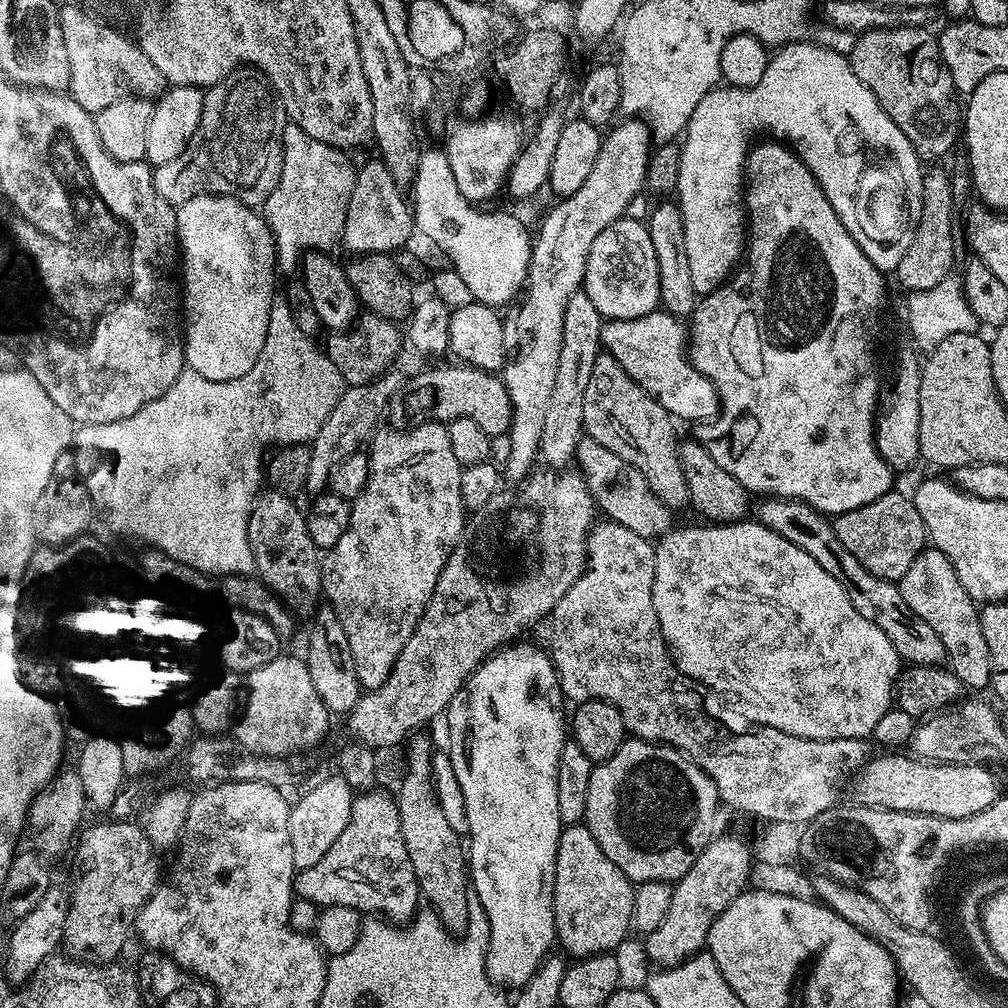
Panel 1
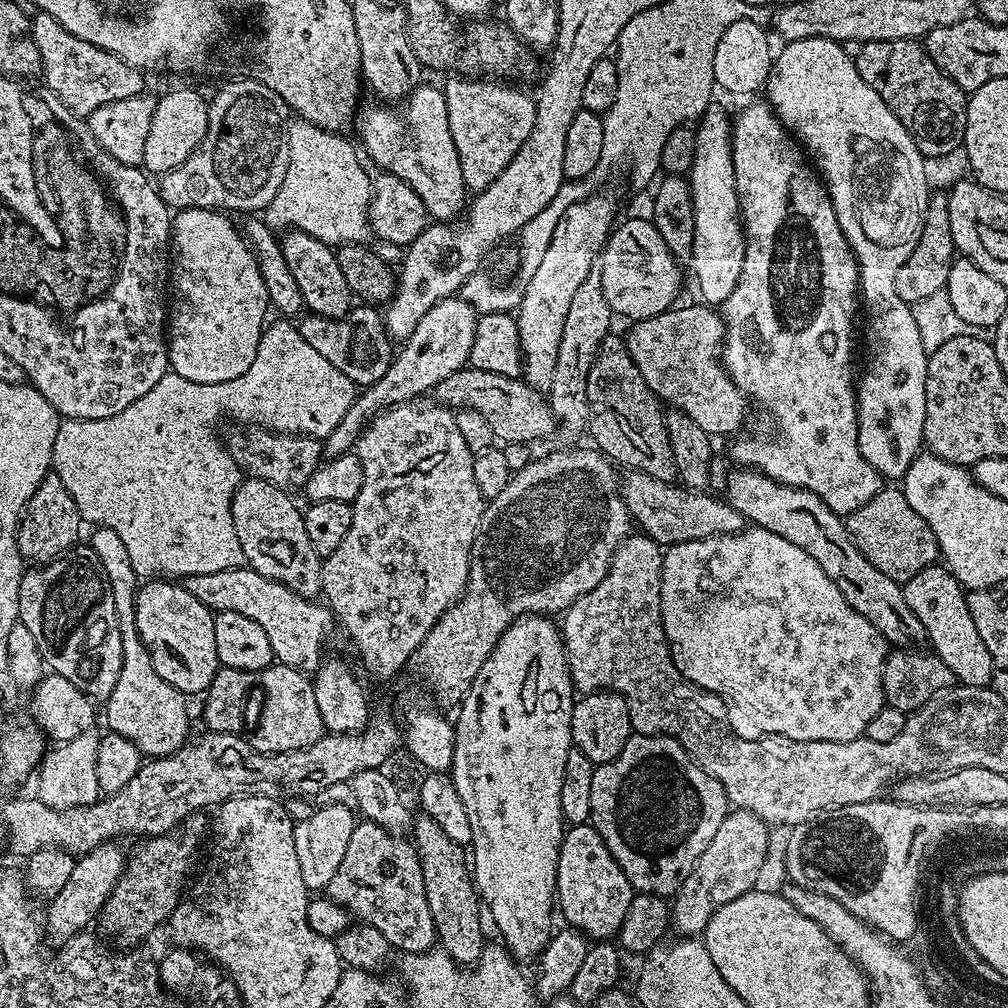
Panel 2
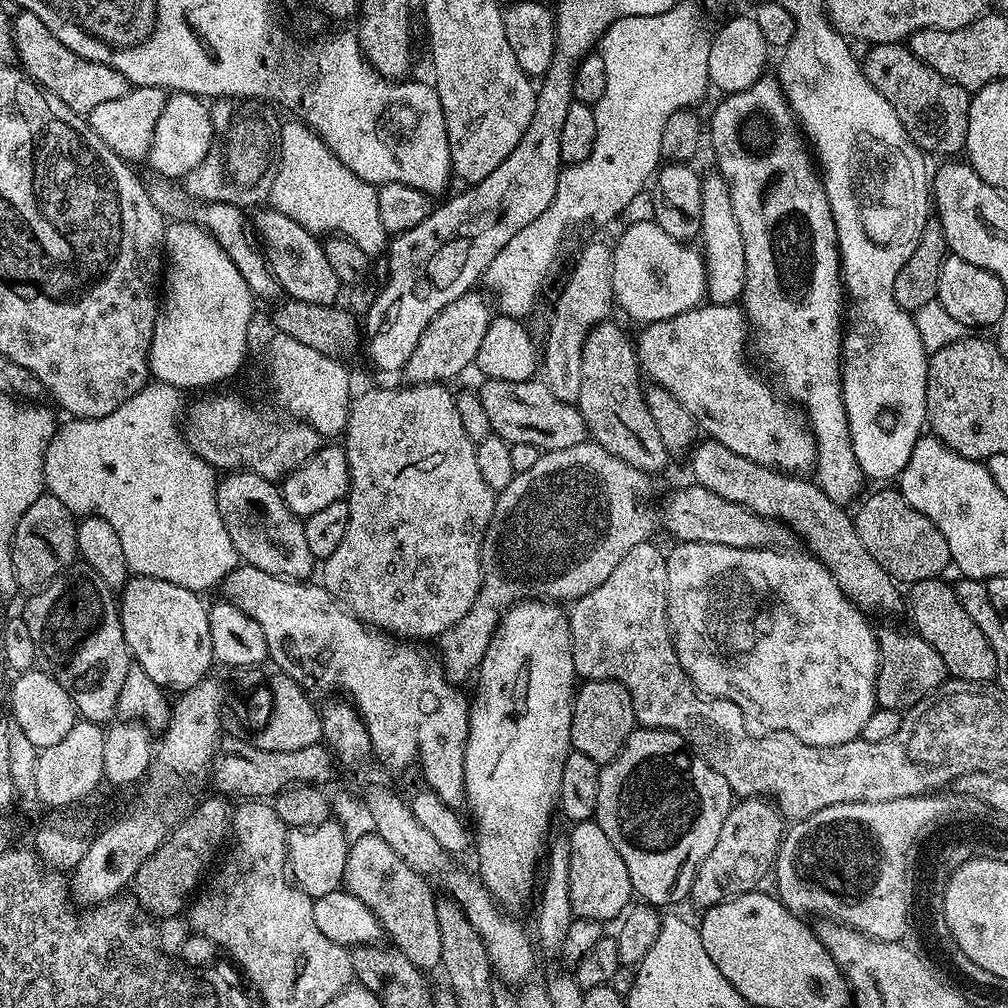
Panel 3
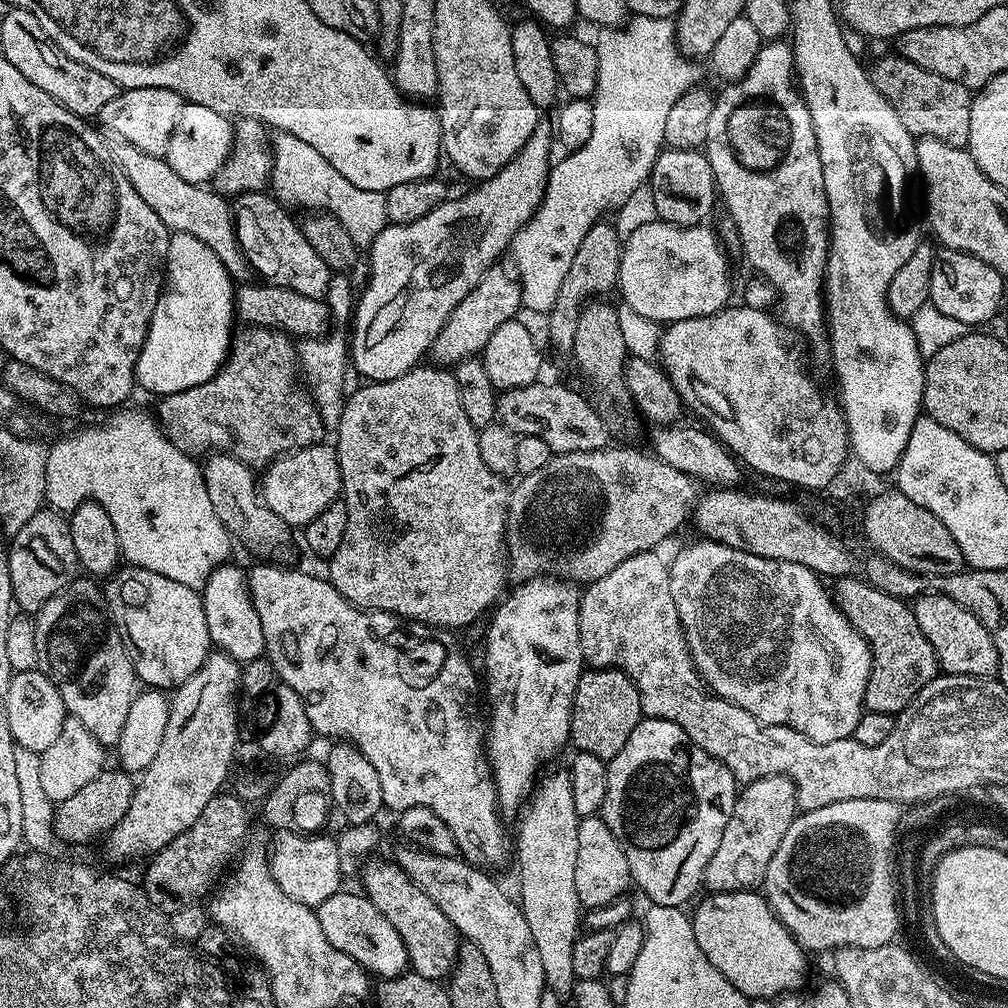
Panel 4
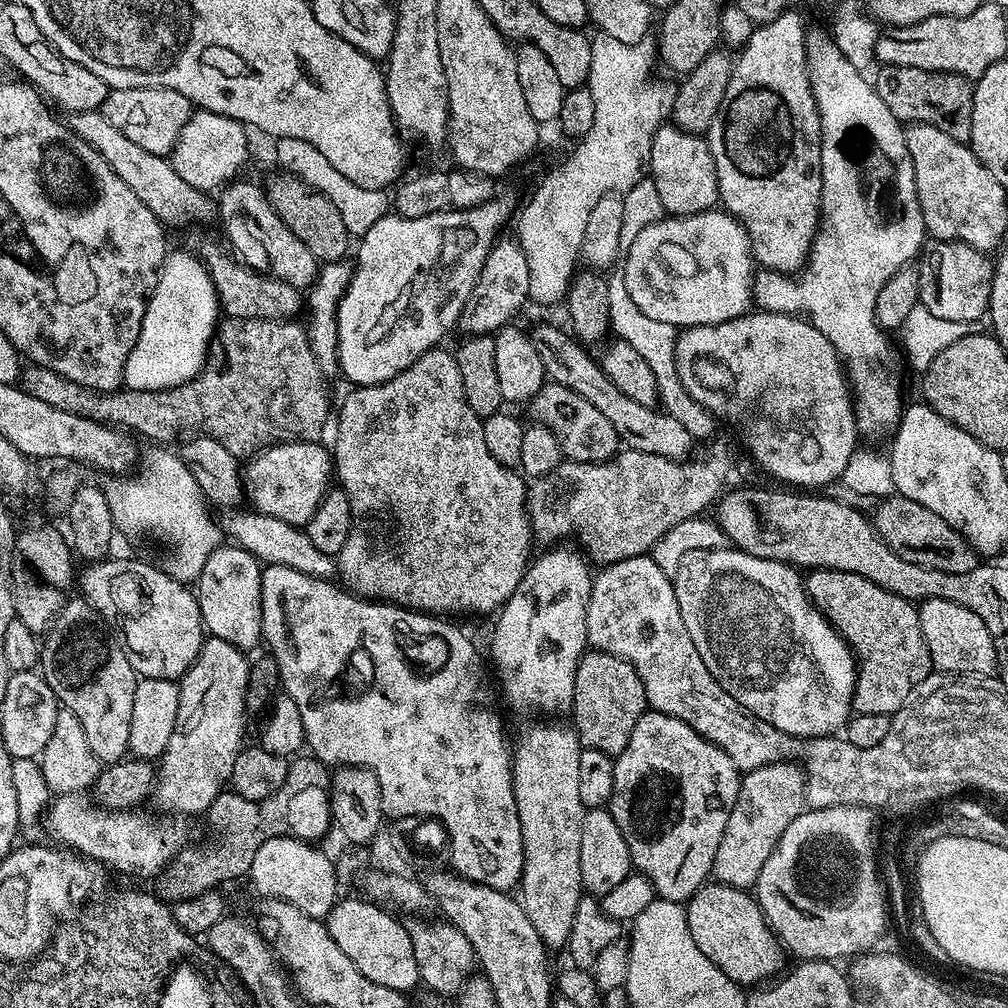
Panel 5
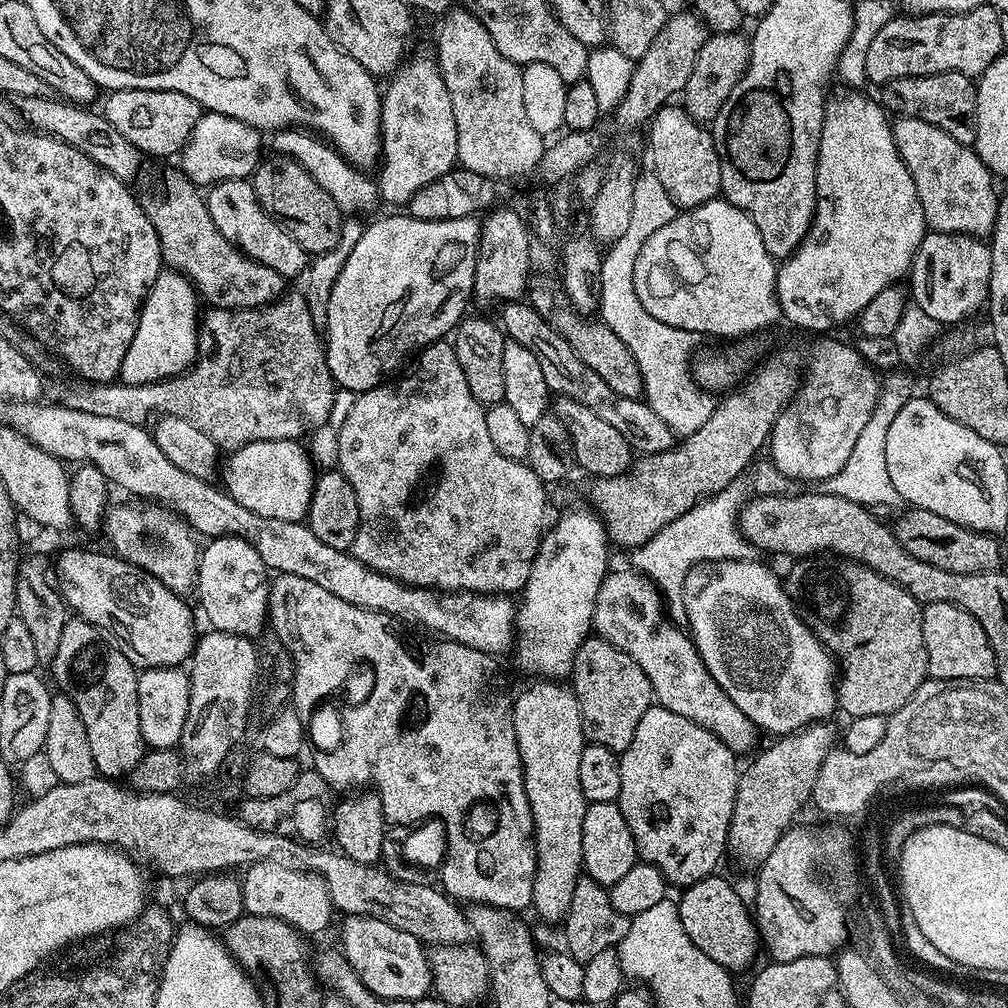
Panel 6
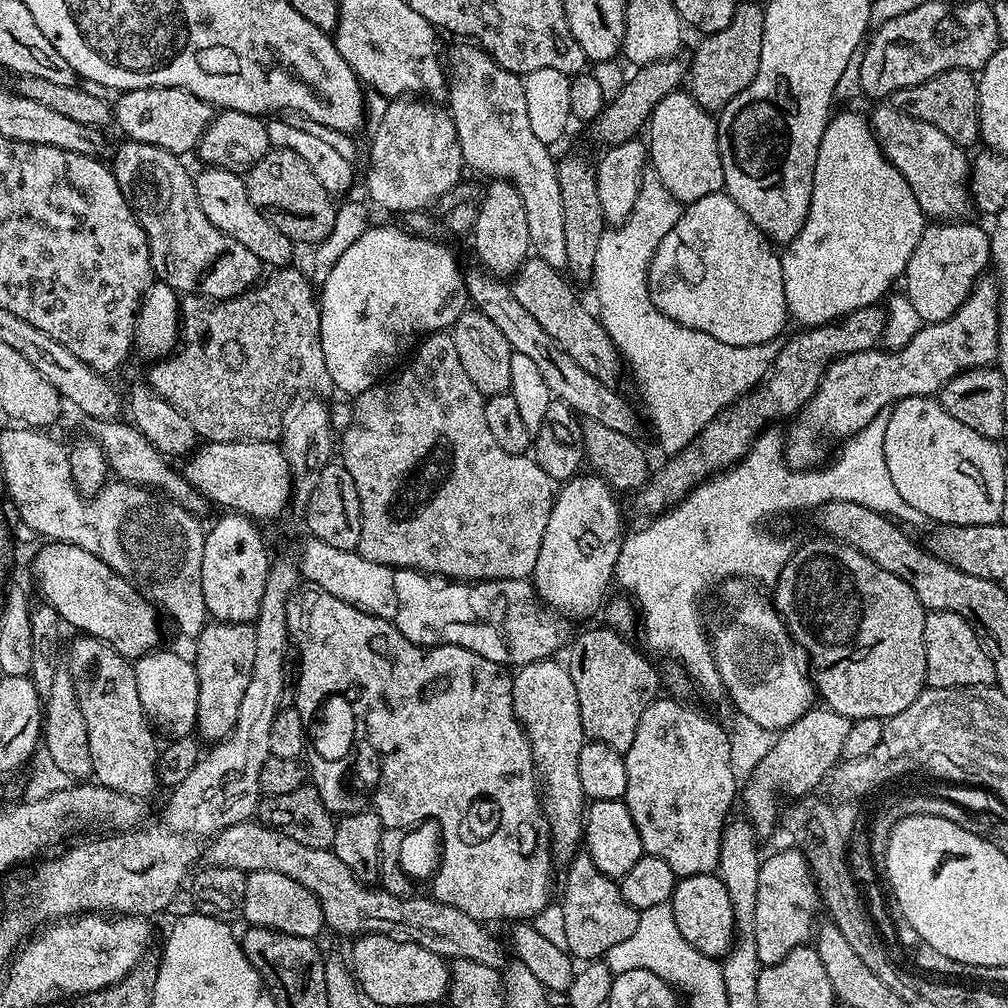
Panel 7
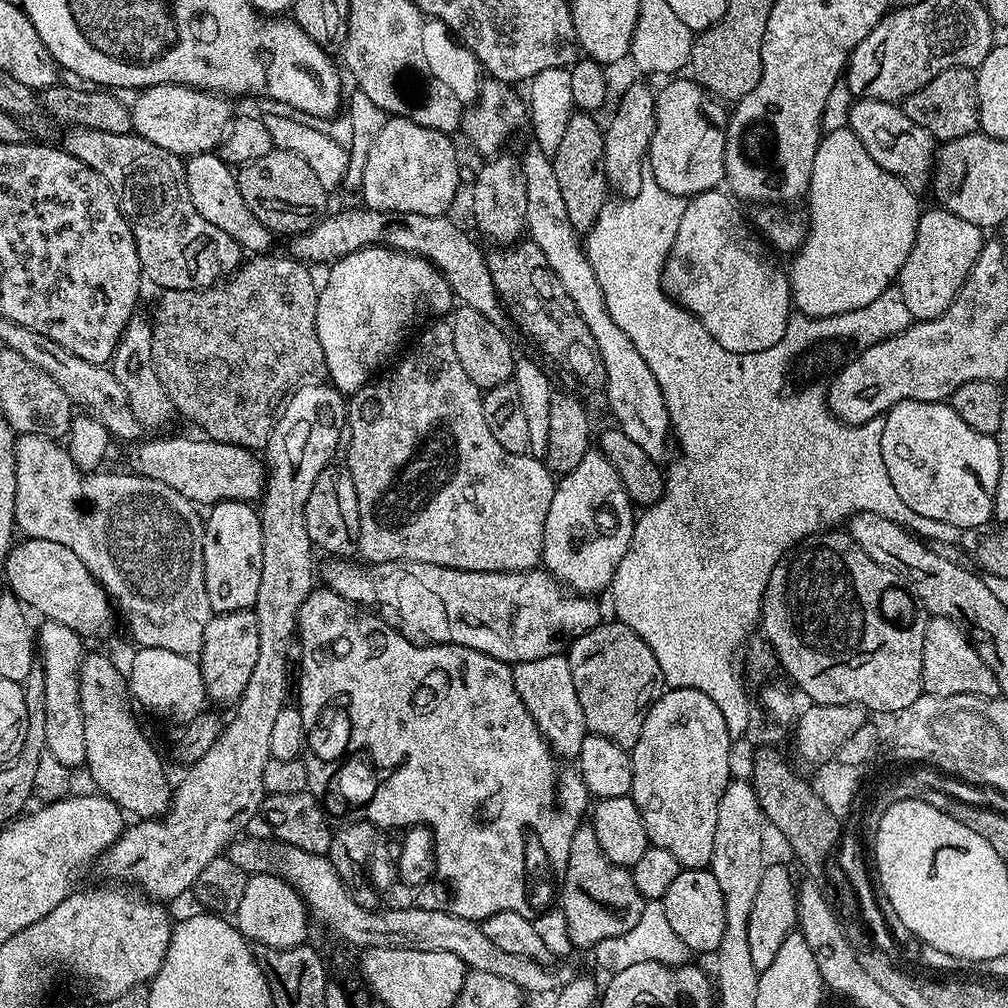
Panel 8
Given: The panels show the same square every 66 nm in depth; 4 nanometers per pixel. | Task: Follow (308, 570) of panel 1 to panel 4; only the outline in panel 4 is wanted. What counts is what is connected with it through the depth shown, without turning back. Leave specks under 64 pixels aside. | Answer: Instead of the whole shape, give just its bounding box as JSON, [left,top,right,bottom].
[203,454,294,558]

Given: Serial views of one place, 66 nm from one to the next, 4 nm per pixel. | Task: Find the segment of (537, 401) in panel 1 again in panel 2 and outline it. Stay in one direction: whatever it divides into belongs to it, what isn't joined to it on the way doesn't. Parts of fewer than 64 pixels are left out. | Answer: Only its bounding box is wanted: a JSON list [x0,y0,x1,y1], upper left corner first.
[515,192,617,390]

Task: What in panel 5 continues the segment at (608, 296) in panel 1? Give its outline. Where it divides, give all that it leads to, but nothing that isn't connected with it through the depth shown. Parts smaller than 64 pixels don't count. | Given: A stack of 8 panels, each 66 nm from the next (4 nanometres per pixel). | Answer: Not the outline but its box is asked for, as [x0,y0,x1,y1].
[622,210,753,330]

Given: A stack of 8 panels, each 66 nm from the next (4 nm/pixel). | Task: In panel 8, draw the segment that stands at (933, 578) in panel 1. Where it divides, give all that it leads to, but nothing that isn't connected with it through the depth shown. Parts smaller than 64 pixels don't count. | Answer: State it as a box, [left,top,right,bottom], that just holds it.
[922,616,1000,696]

